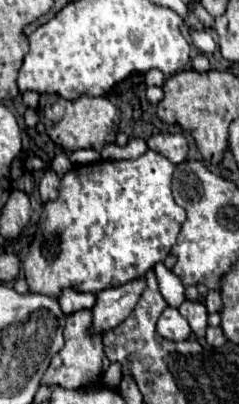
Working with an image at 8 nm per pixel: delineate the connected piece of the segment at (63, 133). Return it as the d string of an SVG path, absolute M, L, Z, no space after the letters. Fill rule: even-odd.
M44 93L40 97L38 115L44 121L46 133L50 135L50 139L68 151L76 151L76 149L102 151L102 147L106 143L114 143L116 131L120 125L118 107L114 103L110 103L106 97L82 95L76 101L66 101L56 93Z

